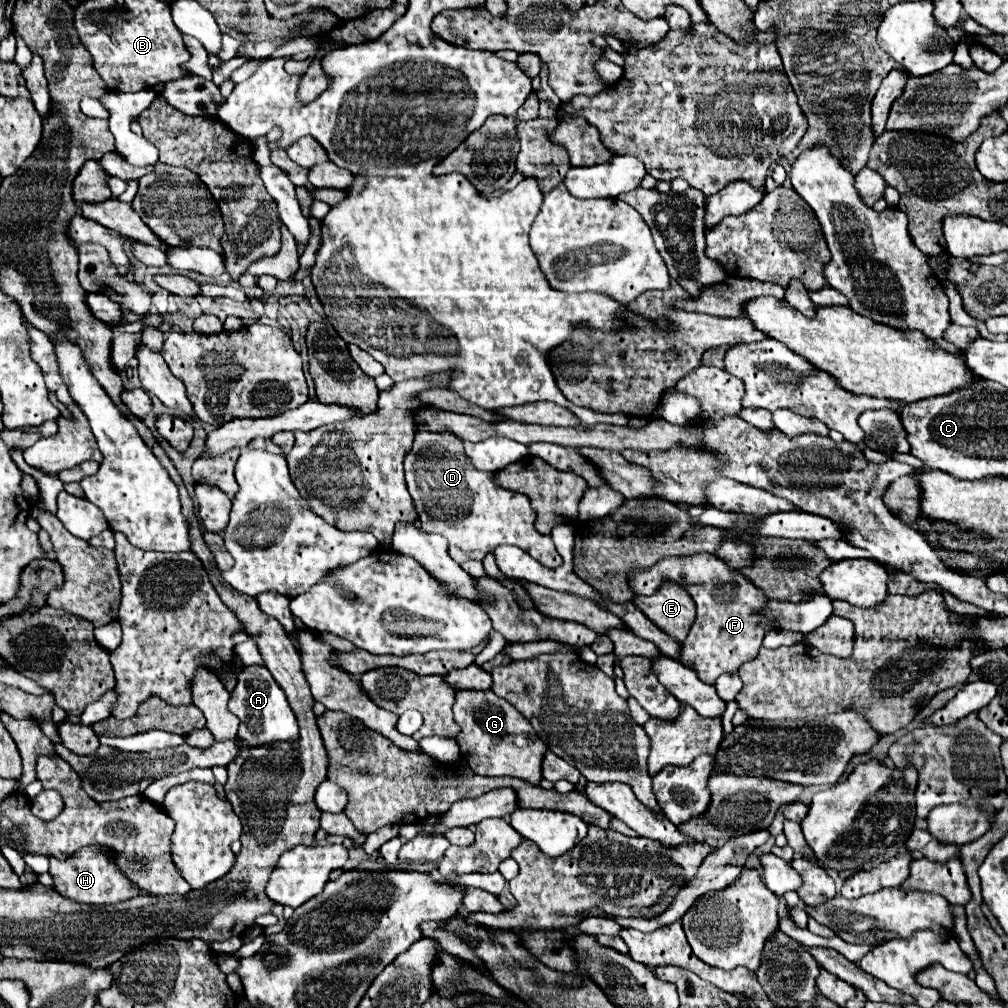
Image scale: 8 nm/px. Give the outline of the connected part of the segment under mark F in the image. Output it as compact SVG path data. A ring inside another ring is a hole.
M691 554L691 556L673 556L663 558L655 566L645 572L637 572L631 576L631 588L637 596L651 596L657 592L663 580L673 580L681 584L697 604L697 618L693 622L691 634L683 644L681 662L691 666L697 676L715 684L717 676L733 674L741 664L753 660L761 648L765 628L759 624L757 608L765 604L763 592L753 586L751 580L745 580L739 572L727 568L723 560L713 554Z

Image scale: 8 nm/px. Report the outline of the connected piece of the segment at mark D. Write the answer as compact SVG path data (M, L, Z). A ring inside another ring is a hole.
M415 428L413 448L407 452L403 466L419 526L427 532L445 536L449 542L449 556L459 564L465 560L483 560L499 544L513 544L547 568L561 566L563 560L551 536L539 534L533 526L535 512L529 498L495 484L493 472L473 468L463 452L463 440L453 436L453 432L425 432L425 428ZM417 446L431 448L419 452Z

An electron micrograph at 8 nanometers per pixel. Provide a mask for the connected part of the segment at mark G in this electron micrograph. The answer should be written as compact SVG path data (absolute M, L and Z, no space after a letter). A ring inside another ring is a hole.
M457 690L453 716L461 726L461 732L455 738L461 748L461 758L471 766L475 774L515 776L535 786L541 782L541 762L547 746L525 720L525 716L521 716L521 712L507 700L497 698L497 694L491 690Z

